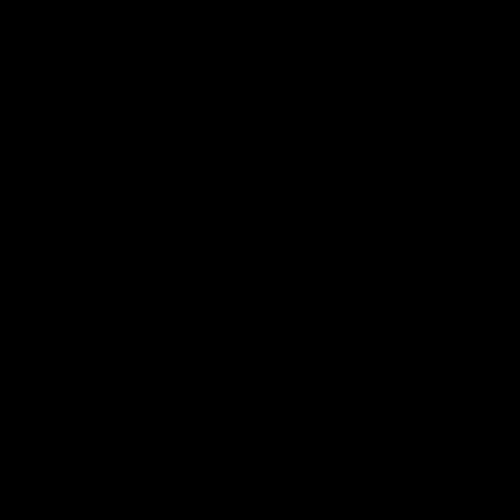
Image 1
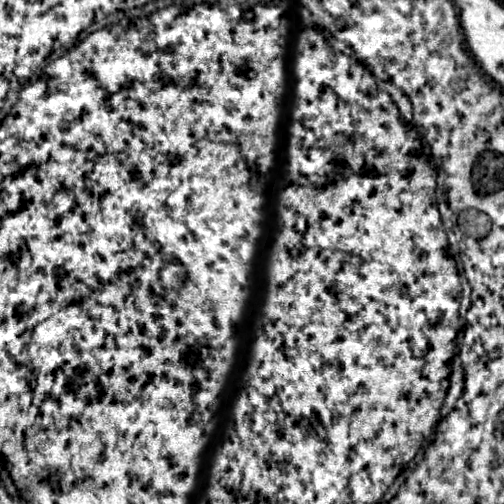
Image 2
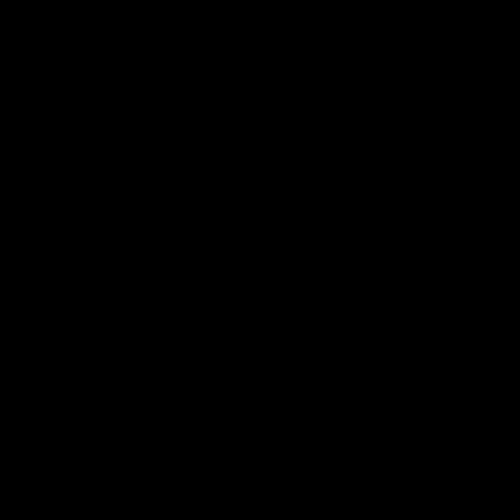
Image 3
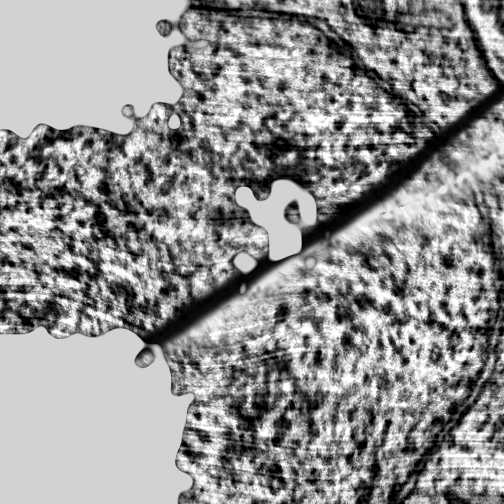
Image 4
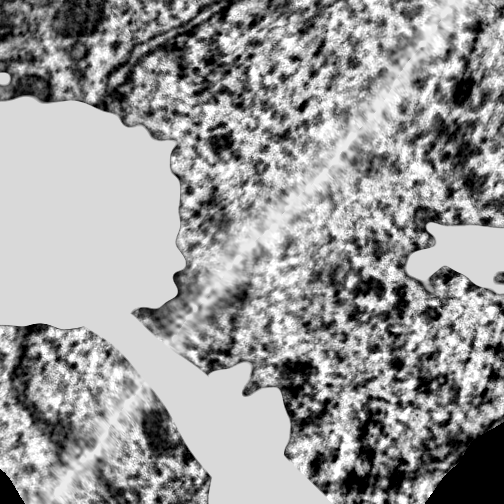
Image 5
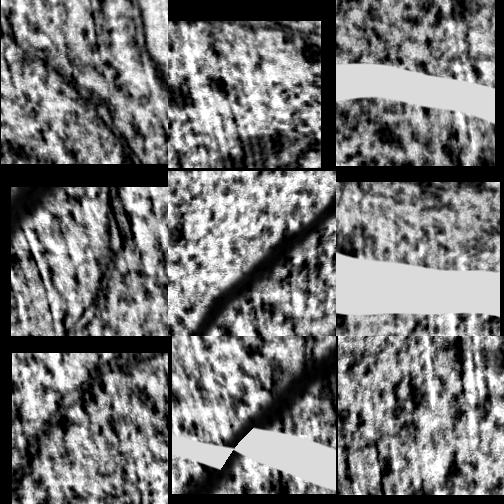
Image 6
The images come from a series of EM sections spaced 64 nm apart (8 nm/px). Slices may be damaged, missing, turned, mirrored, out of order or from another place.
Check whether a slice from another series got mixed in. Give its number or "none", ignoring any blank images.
none

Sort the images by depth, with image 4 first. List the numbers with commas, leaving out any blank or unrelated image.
4, 2, 6, 5

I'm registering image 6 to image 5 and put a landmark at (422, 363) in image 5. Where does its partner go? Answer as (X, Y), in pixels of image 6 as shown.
(386, 136)

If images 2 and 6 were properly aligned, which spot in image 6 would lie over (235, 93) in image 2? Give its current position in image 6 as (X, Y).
(207, 102)

